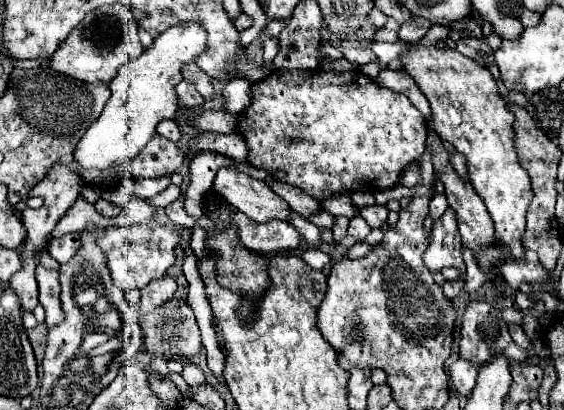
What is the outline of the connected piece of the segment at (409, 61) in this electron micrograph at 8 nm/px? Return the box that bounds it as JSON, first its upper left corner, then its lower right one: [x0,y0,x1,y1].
[400,49,534,297]

